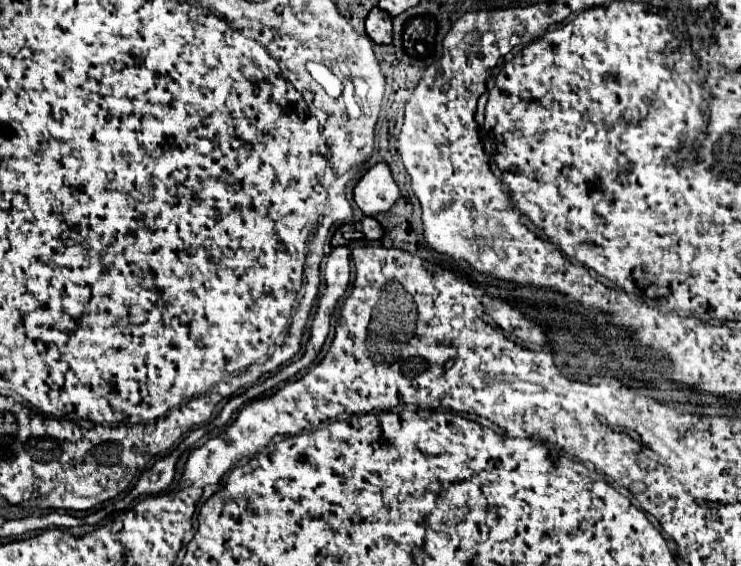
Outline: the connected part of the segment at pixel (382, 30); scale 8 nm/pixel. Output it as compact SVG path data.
M373 7L371 13L367 15L367 35L375 43L391 43L393 39L393 21L391 15L385 15L379 7Z

